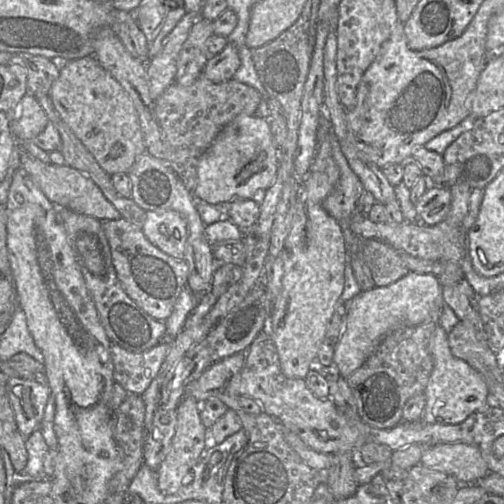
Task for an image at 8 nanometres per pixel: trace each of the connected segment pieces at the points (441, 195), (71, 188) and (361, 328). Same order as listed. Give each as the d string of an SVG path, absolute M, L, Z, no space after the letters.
M432 185L415 204L420 222L427 226L441 223L447 217L450 207L450 189L439 185Z
M28 152L21 153L20 161L21 169L28 174L46 198L57 207L67 208L100 221L117 220L122 217L106 199L100 188L80 171L66 165L44 163Z
M409 272L388 286L375 286L370 290L361 291L345 303L346 318L333 356L336 371L348 379L374 353L388 334L400 328L440 319L444 304L442 286L438 277L432 274Z

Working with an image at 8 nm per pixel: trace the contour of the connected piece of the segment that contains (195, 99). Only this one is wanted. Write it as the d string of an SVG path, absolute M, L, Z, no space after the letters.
M203 75L189 86L174 81L157 98L155 116L166 146L166 162L189 191L196 185L199 158L218 133L236 116L254 115L261 99L255 88L233 78L214 83Z

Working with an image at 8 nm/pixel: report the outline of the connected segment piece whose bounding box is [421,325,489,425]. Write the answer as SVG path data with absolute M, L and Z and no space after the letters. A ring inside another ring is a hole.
M438 325L430 340L430 351L434 360L434 368L424 390L426 405L421 420L426 423L457 425L464 422L475 412L484 410L489 394L483 377L468 363L456 358L451 353L448 333Z

